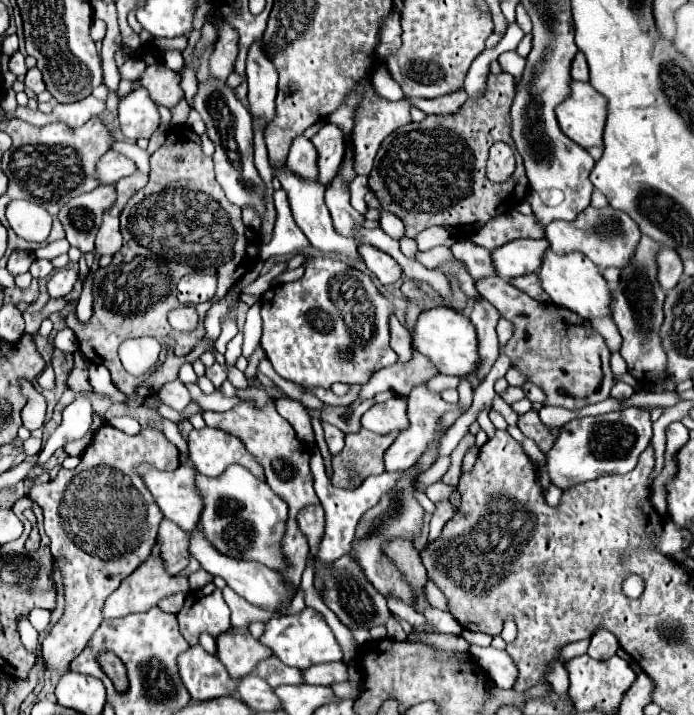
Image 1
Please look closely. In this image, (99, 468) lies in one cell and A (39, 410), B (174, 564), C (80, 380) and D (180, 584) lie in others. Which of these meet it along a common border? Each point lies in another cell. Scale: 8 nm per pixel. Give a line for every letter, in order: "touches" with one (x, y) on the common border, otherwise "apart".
A: apart
B: touches (157, 530)
C: apart
D: touches (119, 585)

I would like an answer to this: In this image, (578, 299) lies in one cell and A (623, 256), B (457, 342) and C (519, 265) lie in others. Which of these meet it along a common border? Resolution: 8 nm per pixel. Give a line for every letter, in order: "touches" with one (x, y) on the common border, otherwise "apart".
A: touches (579, 252)
B: apart
C: touches (542, 260)

